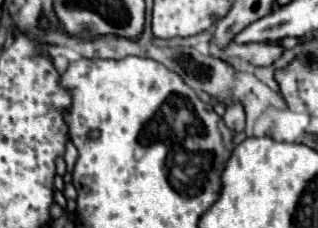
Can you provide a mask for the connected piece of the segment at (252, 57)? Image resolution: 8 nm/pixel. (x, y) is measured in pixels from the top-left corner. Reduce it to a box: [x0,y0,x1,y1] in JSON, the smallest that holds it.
[224,43,282,65]

